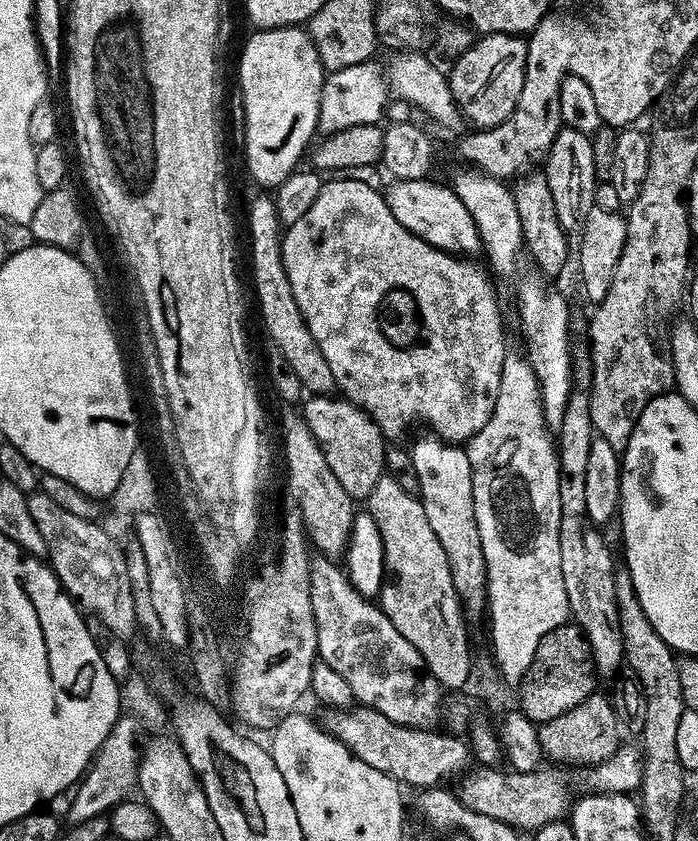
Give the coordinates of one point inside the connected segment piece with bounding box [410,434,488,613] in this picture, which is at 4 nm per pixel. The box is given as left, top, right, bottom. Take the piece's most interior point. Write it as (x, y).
(446, 478)

